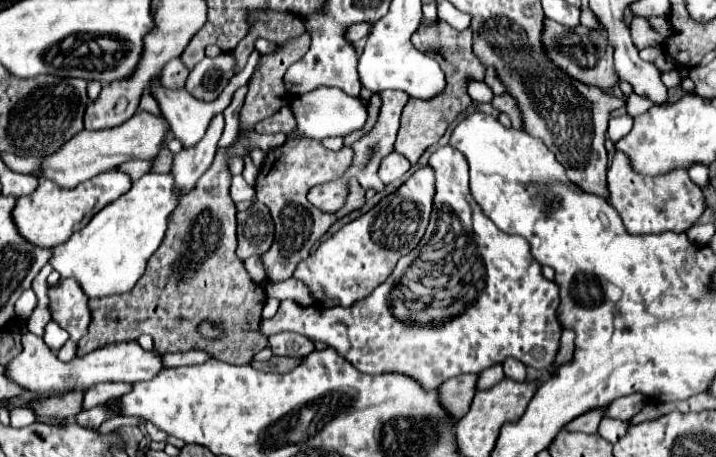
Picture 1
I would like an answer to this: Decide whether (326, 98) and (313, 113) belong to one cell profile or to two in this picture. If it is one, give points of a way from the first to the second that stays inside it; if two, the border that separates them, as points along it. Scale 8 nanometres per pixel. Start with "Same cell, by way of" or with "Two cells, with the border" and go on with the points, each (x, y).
Same cell, by way of (323, 111)

